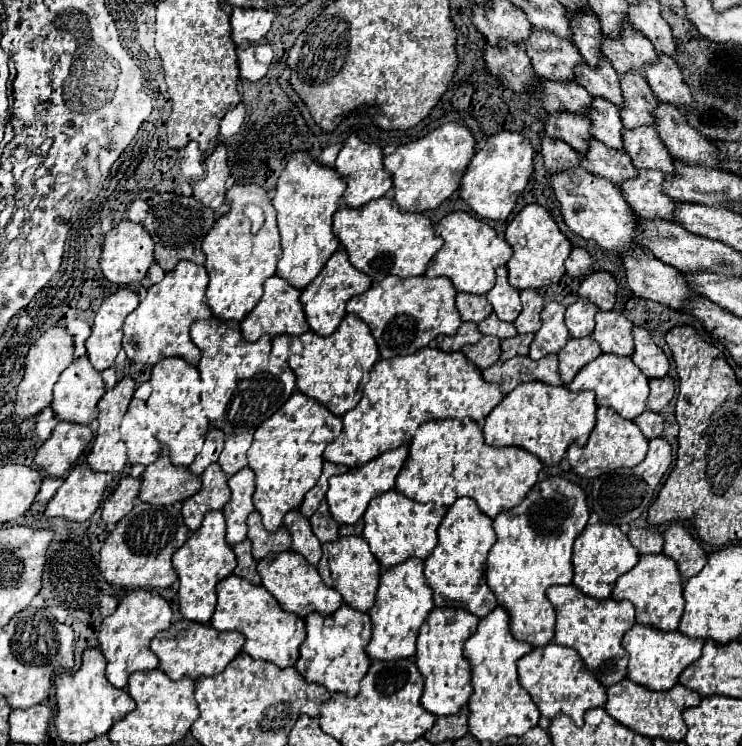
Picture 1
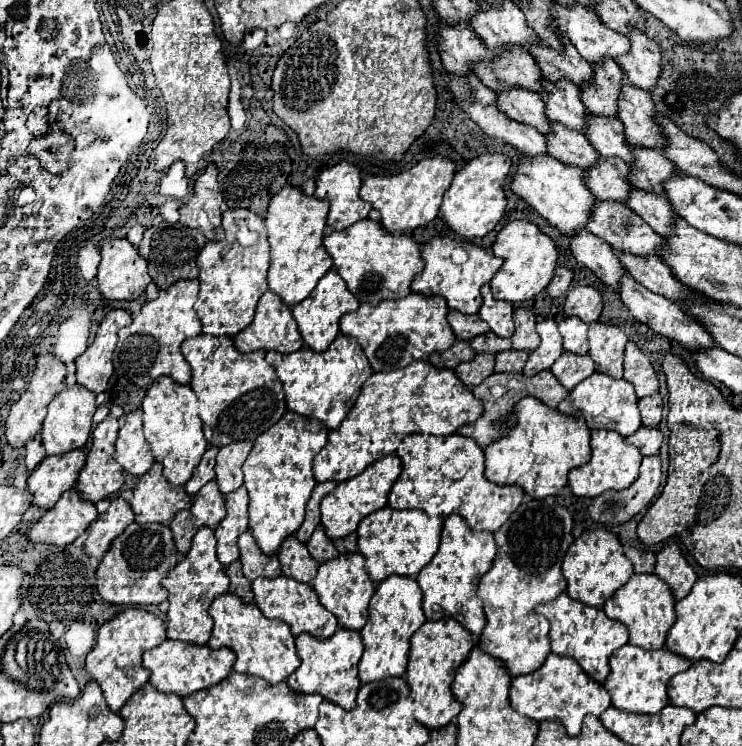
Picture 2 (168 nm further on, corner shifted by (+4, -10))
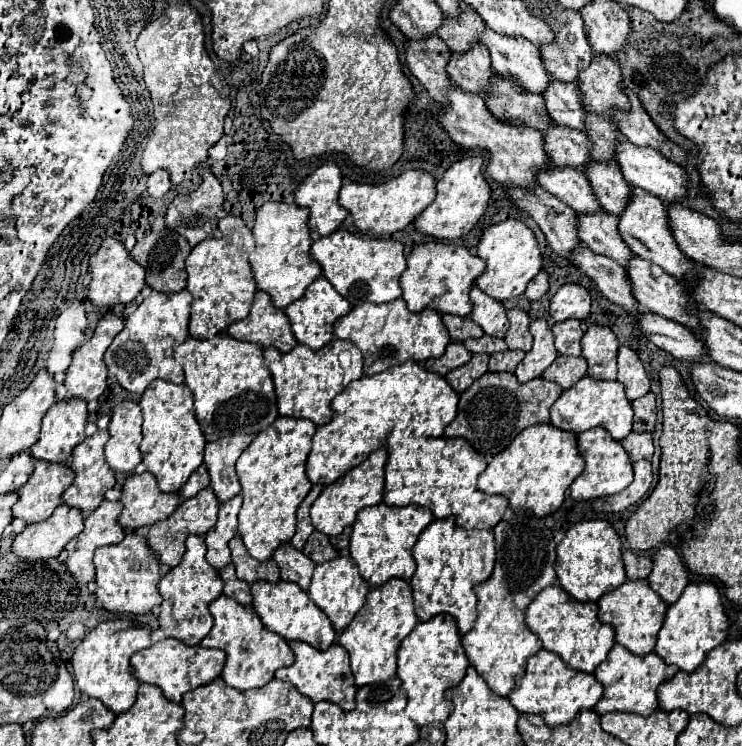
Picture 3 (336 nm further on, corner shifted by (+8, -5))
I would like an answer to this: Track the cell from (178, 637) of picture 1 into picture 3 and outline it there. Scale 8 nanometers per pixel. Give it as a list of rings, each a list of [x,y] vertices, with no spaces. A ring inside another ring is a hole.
[[[162,639],[156,641],[152,647],[134,653],[130,665],[134,665],[134,675],[138,681],[158,685],[170,701],[180,703],[186,691],[192,691],[220,677],[224,661],[226,661],[226,653],[222,649],[204,649],[200,645],[188,647],[184,643],[178,643],[178,639]]]

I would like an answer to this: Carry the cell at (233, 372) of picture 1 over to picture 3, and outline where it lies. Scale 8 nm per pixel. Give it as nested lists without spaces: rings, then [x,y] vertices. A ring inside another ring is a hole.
[[[218,333],[212,339],[188,337],[174,347],[174,359],[184,369],[184,383],[194,395],[194,413],[206,441],[238,433],[260,433],[278,417],[274,379],[258,343],[238,341],[228,333]]]

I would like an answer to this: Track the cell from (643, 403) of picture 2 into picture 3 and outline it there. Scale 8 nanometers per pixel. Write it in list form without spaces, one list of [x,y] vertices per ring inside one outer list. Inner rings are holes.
[[[654,393],[634,399],[632,409],[634,409],[634,427],[632,429],[638,433],[652,431],[656,425],[656,397],[654,397]]]

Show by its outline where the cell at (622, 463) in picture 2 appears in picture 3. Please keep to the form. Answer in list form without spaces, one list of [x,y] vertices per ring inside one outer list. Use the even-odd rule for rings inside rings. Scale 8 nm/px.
[[[594,427],[588,429],[584,433],[578,433],[578,449],[586,461],[584,471],[574,479],[574,483],[570,485],[570,495],[572,499],[580,501],[580,499],[596,499],[596,497],[608,497],[614,495],[622,489],[626,489],[634,477],[632,471],[632,461],[630,457],[624,453],[620,441],[614,441],[606,429],[602,427]]]

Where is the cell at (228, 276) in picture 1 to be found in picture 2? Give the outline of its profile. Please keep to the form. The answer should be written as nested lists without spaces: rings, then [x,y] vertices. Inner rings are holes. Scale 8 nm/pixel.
[[[230,210],[224,214],[222,220],[226,238],[222,242],[206,242],[198,256],[198,282],[200,282],[200,294],[196,300],[196,312],[198,320],[202,322],[202,334],[210,336],[236,336],[242,332],[254,318],[256,302],[260,296],[268,290],[266,272],[268,272],[268,260],[270,260],[270,246],[266,240],[266,226],[254,212],[248,210]],[[244,218],[248,228],[258,232],[258,242],[244,248],[236,240],[236,224],[234,220]]]

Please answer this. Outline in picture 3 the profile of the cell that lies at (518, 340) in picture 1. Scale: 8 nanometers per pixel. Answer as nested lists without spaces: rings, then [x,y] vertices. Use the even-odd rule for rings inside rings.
[[[502,351],[502,353],[494,353],[490,357],[490,365],[488,371],[510,371],[514,373],[516,365],[524,359],[524,351]]]

